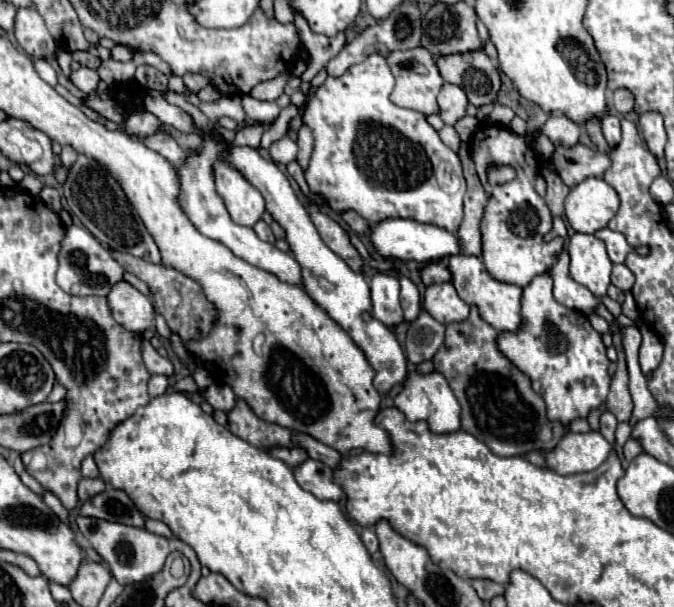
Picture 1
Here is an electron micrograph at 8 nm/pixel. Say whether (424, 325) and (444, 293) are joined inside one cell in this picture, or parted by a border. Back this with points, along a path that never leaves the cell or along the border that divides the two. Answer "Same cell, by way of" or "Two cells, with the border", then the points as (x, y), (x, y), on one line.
Two cells, with the border (422, 309), (426, 310), (432, 317), (434, 317), (434, 319), (436, 319), (436, 321), (439, 321), (440, 323), (443, 323), (446, 326)

